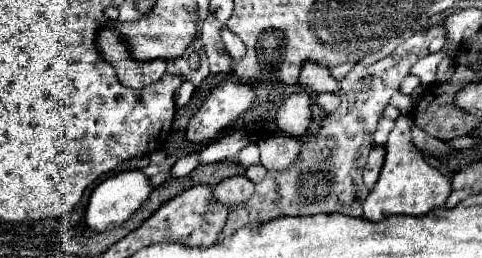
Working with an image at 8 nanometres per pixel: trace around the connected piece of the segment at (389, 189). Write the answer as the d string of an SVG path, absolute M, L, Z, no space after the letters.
M401 115L395 121L395 126L389 135L389 141L385 145L385 163L379 175L379 181L375 183L373 191L367 195L365 203L363 203L363 211L365 211L365 219L369 221L379 221L387 215L395 215L395 213L403 213L403 215L425 215L435 207L441 207L449 193L451 193L451 183L449 179L437 171L435 167L431 167L423 155L415 149L411 139L411 117L409 115Z

